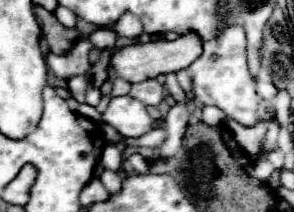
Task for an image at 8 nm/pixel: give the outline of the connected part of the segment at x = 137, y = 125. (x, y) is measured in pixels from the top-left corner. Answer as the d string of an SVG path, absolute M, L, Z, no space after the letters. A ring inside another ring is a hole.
M128 95L114 97L108 103L102 119L126 137L140 137L148 133L154 125L154 119L148 115L146 107L138 99Z

